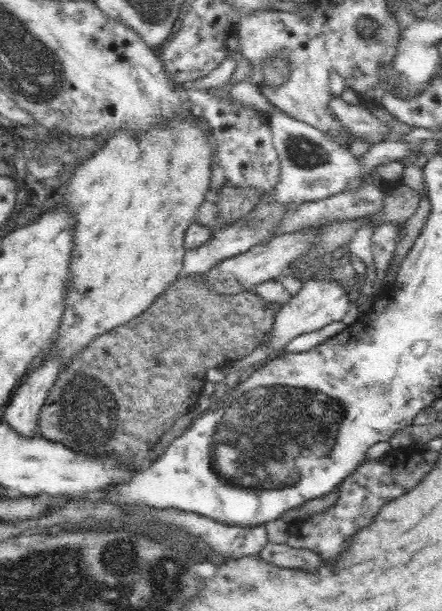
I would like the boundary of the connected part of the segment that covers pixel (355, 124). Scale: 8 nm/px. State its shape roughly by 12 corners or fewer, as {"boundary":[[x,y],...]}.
{"boundary":[[342,96],[328,97],[326,112],[354,135],[380,135],[388,127]]}

